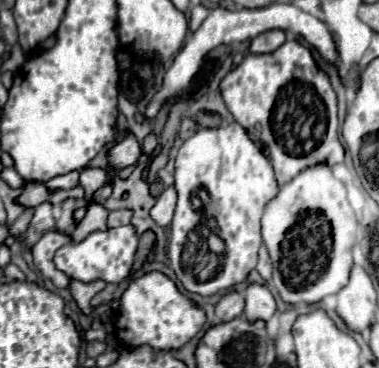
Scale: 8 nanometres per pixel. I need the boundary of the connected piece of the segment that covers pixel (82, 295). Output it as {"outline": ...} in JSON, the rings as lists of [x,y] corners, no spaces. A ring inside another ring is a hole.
{"outline":[[[72,280],[72,282],[70,282],[70,292],[72,292],[74,300],[78,302],[82,314],[90,314],[90,312],[92,312],[90,298],[92,298],[94,294],[98,294],[104,286],[106,286],[106,284],[104,284],[102,280],[100,280],[100,282],[88,282],[88,284],[78,282],[78,280]]]}

